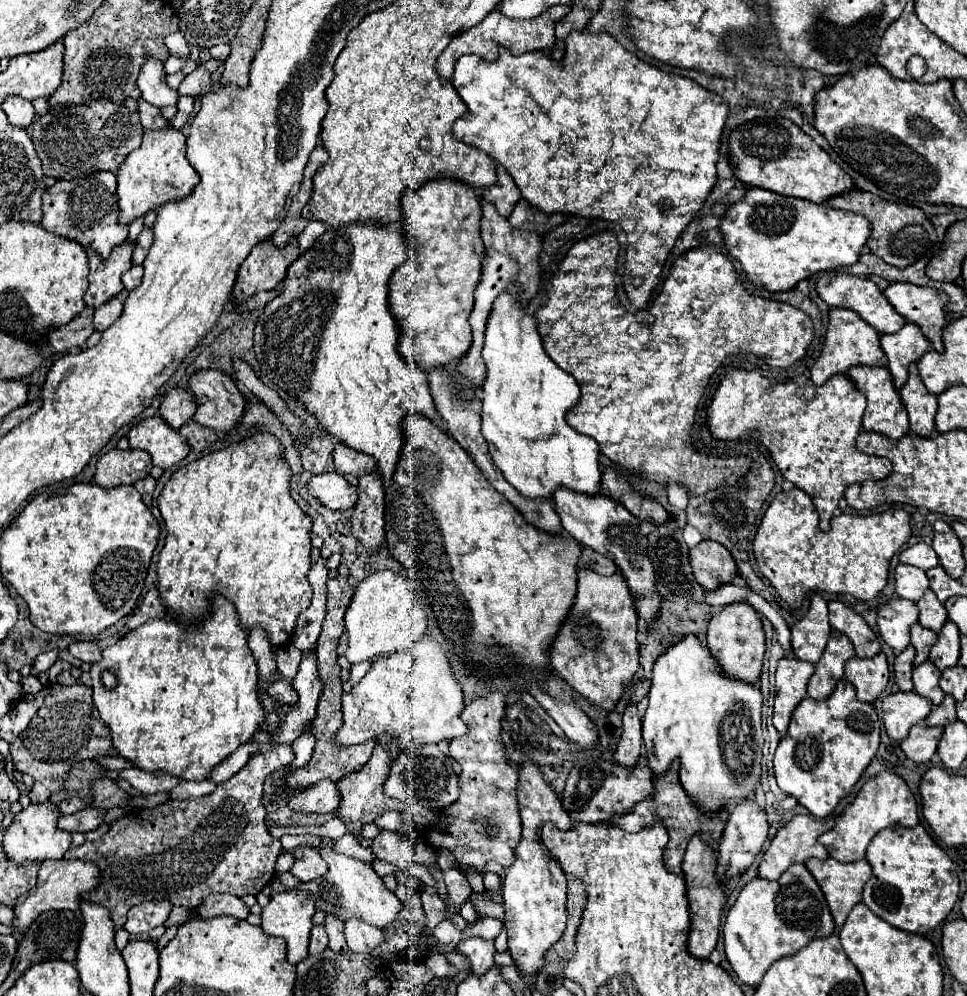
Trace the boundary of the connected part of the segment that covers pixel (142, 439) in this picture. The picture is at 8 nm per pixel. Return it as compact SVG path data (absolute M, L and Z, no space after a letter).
M152 417L132 427L128 433L128 441L132 449L148 451L152 463L162 469L174 467L190 453L190 445L186 443L186 439L178 431L170 429L162 417Z

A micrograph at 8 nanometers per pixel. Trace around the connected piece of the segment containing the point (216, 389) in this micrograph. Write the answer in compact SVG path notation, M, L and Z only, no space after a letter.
M204 369L202 373L194 373L188 385L198 399L196 423L228 433L242 421L246 403L232 377L226 377L226 373Z

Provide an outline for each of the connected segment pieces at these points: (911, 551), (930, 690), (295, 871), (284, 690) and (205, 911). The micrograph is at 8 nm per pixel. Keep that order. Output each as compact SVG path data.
M916 543L916 545L908 547L906 551L900 553L898 559L900 559L900 563L910 563L910 565L914 565L918 569L924 569L924 571L938 565L938 557L936 557L934 549L926 543Z
M924 661L922 665L914 667L912 681L914 681L916 693L930 699L934 705L940 705L944 699L944 691L940 689L938 679L940 679L940 671L930 661Z
M300 845L300 847L296 847L292 851L292 855L296 857L296 861L294 861L290 873L294 877L298 877L300 881L306 883L306 881L314 881L316 877L326 875L328 865L322 859L322 855L318 853L318 849L314 849L314 847L302 847Z
M276 679L276 681L270 681L266 693L268 693L272 699L276 699L278 703L284 703L284 705L294 705L294 703L298 701L296 689L292 689L286 681L278 681L278 679Z
M212 893L202 899L202 905L198 907L198 917L210 919L210 917L218 917L218 915L232 915L238 919L246 919L250 915L250 909L236 895Z

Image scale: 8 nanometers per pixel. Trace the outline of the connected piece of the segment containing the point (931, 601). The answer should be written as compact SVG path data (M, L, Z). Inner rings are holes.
M926 591L924 597L916 603L918 609L920 609L920 619L918 623L922 623L926 629L932 629L934 633L938 633L942 629L942 625L946 623L948 619L948 613L944 609L944 605L936 599L934 591Z

